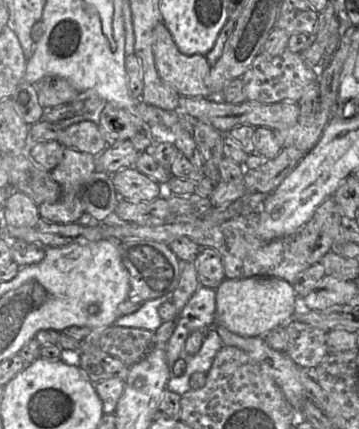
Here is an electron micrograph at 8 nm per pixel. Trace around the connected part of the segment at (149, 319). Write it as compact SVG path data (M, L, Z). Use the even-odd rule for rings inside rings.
M170 292L162 297L146 301L135 313L120 316L113 323L113 326L142 328L155 333L163 323L159 316L159 308L163 303L171 300L172 297L173 292Z

